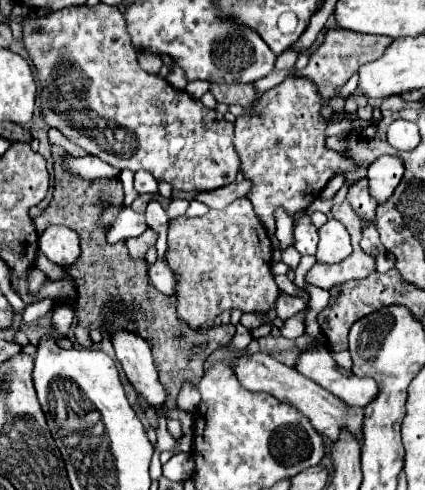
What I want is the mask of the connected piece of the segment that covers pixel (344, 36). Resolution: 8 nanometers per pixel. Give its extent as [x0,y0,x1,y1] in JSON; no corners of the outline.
[295,29,393,99]

